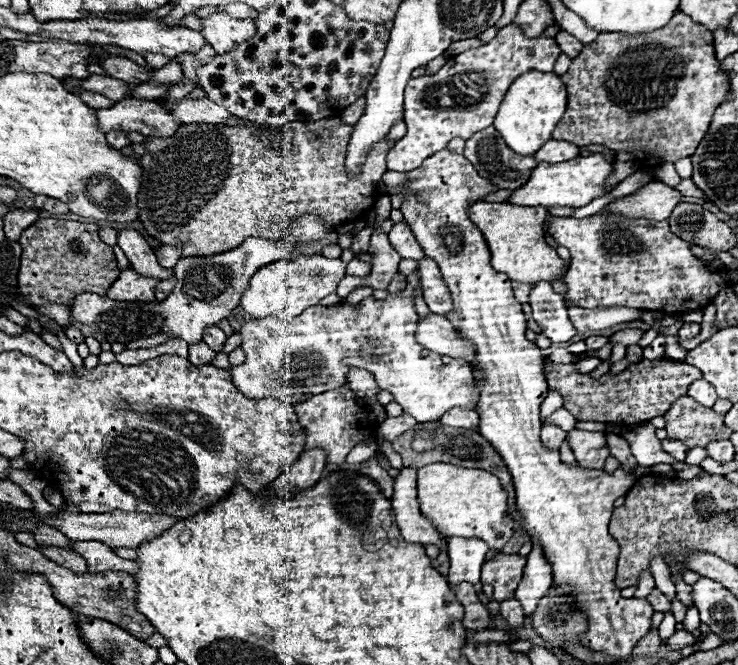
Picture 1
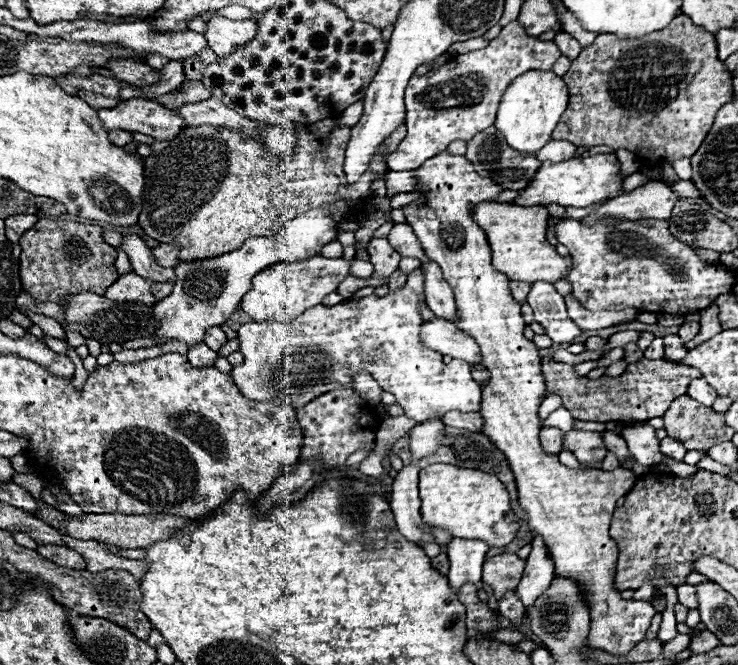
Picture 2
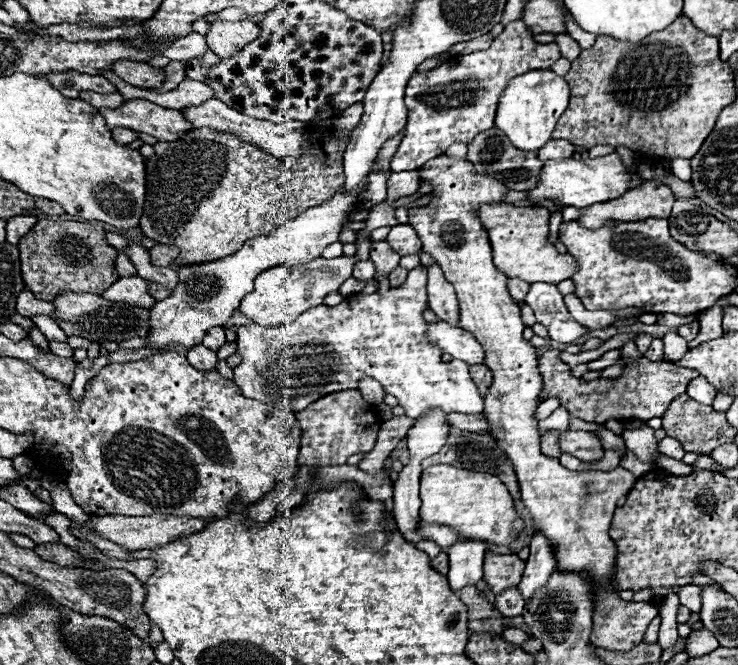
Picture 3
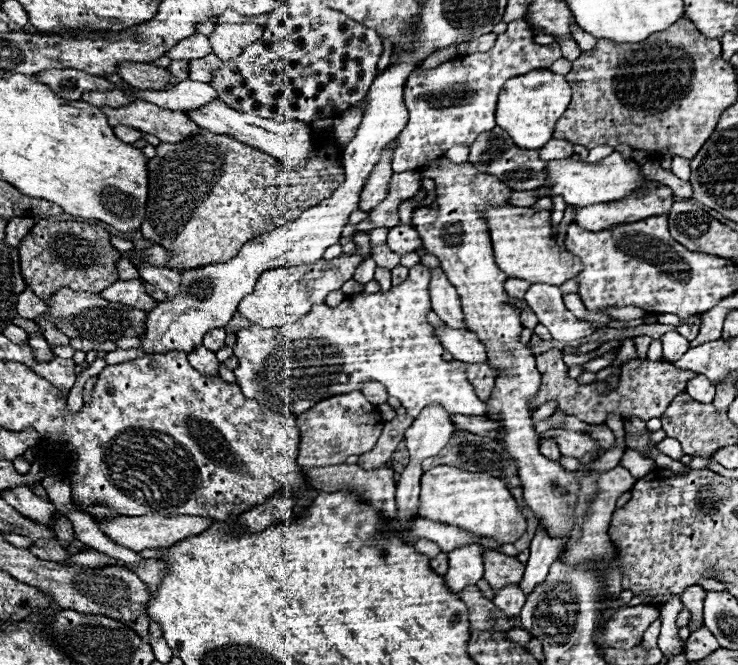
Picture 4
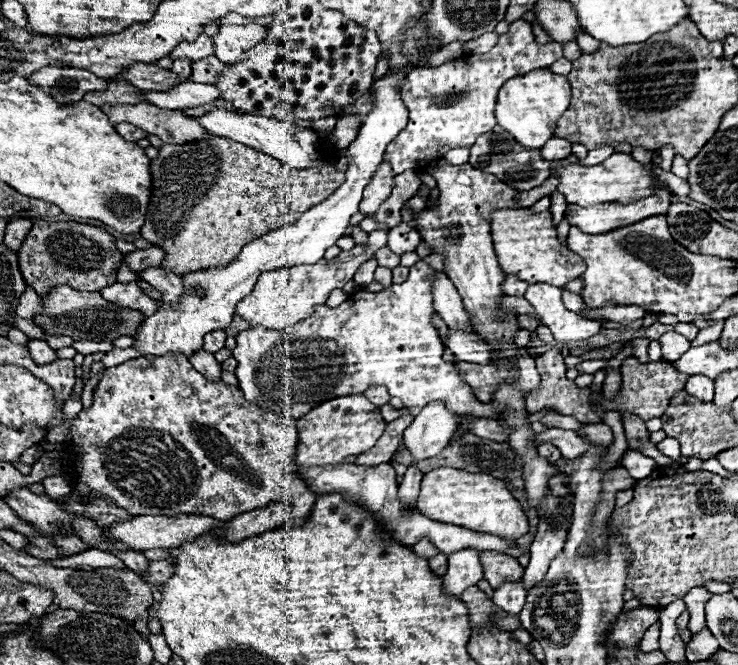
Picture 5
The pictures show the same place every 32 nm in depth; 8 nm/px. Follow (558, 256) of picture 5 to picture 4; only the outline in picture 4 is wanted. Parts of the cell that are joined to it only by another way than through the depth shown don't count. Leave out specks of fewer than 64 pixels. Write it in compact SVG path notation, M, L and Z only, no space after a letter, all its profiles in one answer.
M492 206L484 210L484 220L492 238L496 266L508 276L516 276L530 284L548 282L560 286L562 282L574 278L582 272L582 264L568 250L558 250L552 240L550 228L550 210L534 210L520 206Z

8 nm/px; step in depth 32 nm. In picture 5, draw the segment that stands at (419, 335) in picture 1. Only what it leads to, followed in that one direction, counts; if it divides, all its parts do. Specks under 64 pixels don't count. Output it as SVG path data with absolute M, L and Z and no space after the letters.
M448 330L446 338L442 338L442 344L456 356L456 360L472 364L492 364L494 356L488 344L484 344L476 334Z

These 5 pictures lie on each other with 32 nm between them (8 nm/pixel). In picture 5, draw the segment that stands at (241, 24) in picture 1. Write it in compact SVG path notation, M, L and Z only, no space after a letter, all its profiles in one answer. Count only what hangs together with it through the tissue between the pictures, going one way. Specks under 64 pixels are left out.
M222 24L212 36L214 54L222 62L236 62L246 50L264 40L266 28L260 24Z

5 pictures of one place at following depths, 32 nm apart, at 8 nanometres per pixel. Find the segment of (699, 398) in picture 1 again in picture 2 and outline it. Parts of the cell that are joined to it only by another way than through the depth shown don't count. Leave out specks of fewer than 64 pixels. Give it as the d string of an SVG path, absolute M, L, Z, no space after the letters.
M696 378L696 380L692 380L692 384L688 386L688 396L694 398L696 402L704 404L704 406L712 406L714 400L718 398L716 390L714 390L704 378Z

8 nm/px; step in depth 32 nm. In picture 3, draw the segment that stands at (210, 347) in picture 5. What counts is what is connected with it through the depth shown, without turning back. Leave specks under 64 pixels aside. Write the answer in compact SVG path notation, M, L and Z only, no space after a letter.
M210 328L210 330L206 332L202 344L204 344L206 348L210 348L210 350L222 348L222 346L226 344L226 334L224 334L224 330L222 330L222 328Z

